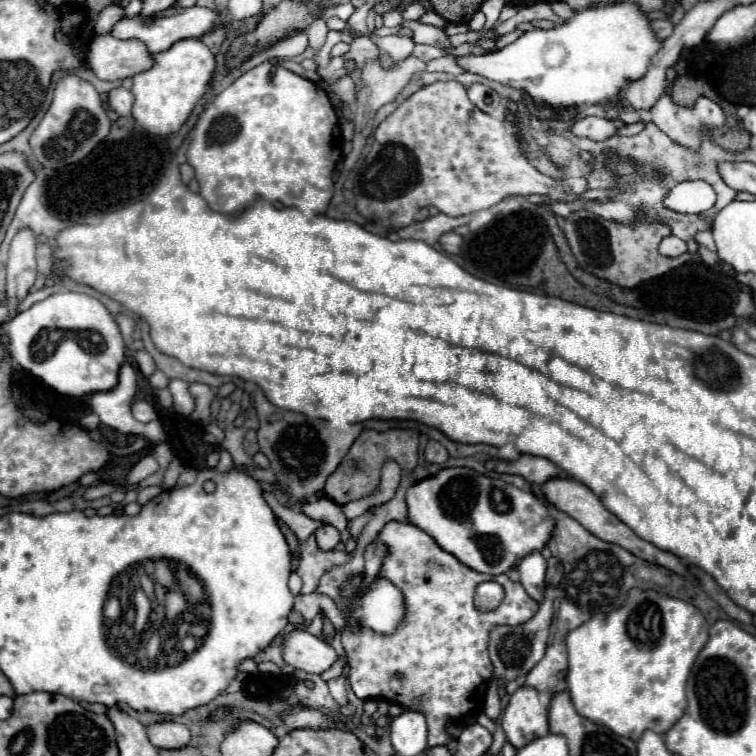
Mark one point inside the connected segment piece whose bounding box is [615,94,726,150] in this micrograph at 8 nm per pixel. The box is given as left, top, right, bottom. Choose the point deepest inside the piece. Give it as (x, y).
(686, 125)

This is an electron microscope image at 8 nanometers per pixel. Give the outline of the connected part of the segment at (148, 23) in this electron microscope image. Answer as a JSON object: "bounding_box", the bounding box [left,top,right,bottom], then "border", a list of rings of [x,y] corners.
{"bounding_box":[112,6,224,54],"border":[[[170,6],[164,12],[154,14],[152,18],[140,18],[140,16],[132,16],[132,18],[122,18],[120,22],[116,22],[116,26],[112,28],[112,36],[120,38],[120,40],[140,40],[144,42],[144,46],[148,48],[150,54],[168,50],[174,42],[182,40],[182,38],[198,38],[204,32],[212,30],[214,26],[220,26],[224,22],[224,18],[218,12],[212,12],[208,8],[200,8],[200,6],[192,6],[192,8],[180,8],[180,6]]]}

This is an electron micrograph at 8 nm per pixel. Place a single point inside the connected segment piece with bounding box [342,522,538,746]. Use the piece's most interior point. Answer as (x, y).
(441, 646)

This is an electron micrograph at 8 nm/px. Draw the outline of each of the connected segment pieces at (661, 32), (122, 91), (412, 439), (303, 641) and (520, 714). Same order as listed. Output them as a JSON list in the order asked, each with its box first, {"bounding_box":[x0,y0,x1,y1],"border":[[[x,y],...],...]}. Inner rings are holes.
[{"bounding_box":[652,18,674,40],"border":[[[668,18],[652,21],[652,28],[656,30],[656,34],[658,34],[660,40],[668,38],[674,32],[674,24]]]},{"bounding_box":[108,88,132,116],"border":[[[114,88],[110,94],[108,94],[108,102],[110,102],[110,108],[118,114],[118,116],[130,116],[130,110],[132,110],[132,92],[126,90],[126,88]]]},{"bounding_box":[324,430,418,506],"border":[[[364,430],[358,440],[352,444],[350,452],[346,454],[346,458],[340,462],[338,470],[334,474],[328,476],[324,492],[330,500],[334,500],[336,504],[344,506],[348,502],[360,500],[362,496],[366,496],[368,492],[376,492],[378,484],[380,484],[380,472],[382,466],[394,460],[398,462],[398,466],[402,468],[404,474],[410,474],[416,466],[418,466],[418,434],[412,430],[388,430],[388,432],[374,432],[374,430]]]},{"bounding_box":[284,630,338,674],"border":[[[296,630],[284,638],[284,660],[304,672],[322,674],[338,660],[338,654],[328,642],[304,630]]]},{"bounding_box":[502,686,548,750],"border":[[[526,686],[518,688],[504,710],[502,728],[508,742],[520,750],[528,742],[548,736],[548,710],[538,702],[538,692]]]}]

